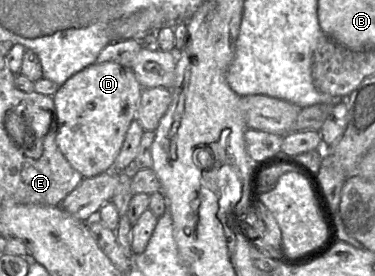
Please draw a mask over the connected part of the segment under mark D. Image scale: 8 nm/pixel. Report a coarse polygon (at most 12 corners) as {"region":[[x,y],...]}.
{"region":[[93,63],[53,96],[56,143],[83,178],[111,171],[143,88]]}

